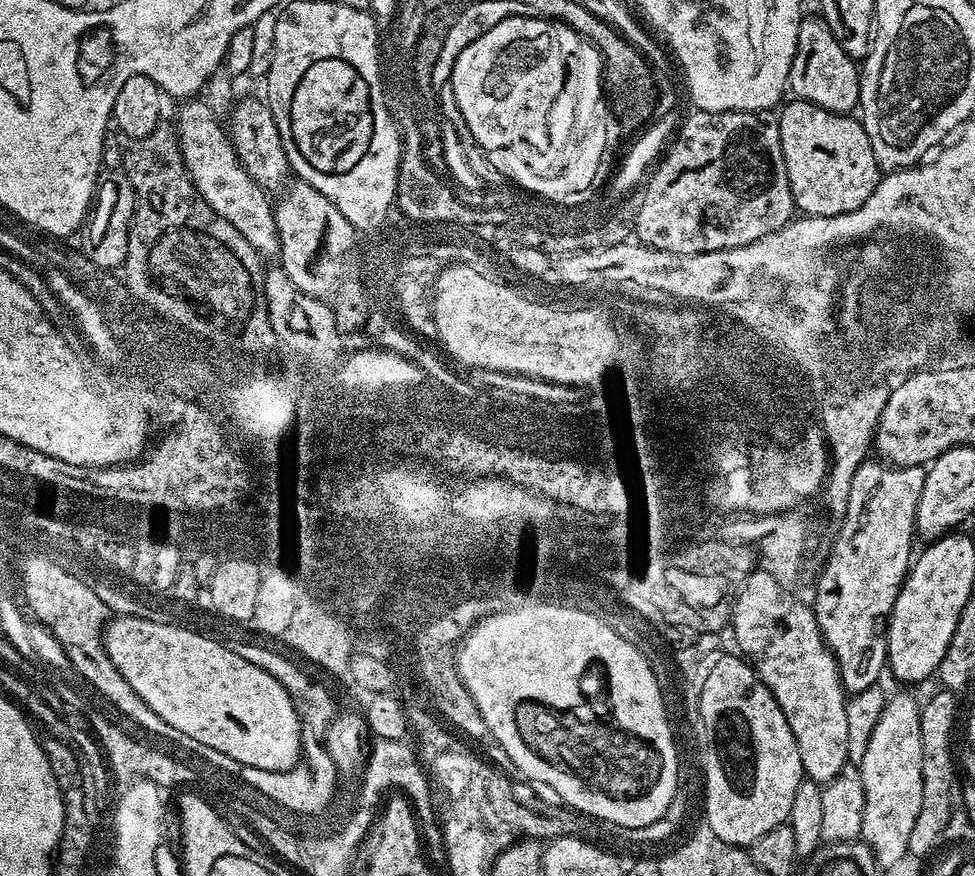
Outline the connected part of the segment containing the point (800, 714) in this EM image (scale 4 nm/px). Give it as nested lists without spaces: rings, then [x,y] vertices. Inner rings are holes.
[[[755,570],[744,579],[740,586],[740,591],[736,593],[736,600],[732,603],[732,618],[730,621],[730,633],[736,639],[739,655],[747,659],[752,665],[756,676],[770,690],[770,694],[774,694],[774,698],[778,702],[778,706],[782,710],[782,714],[786,714],[786,722],[790,722],[790,730],[794,734],[794,742],[798,742],[798,754],[802,758],[802,766],[804,767],[804,775],[807,779],[814,781],[818,785],[826,785],[834,779],[835,776],[843,770],[844,765],[849,763],[846,746],[846,693],[843,684],[840,682],[840,671],[836,665],[836,660],[832,656],[832,652],[828,649],[828,643],[822,638],[820,627],[816,621],[815,611],[811,607],[808,608],[796,596],[791,596],[791,591],[775,580],[768,572],[763,570]]]

